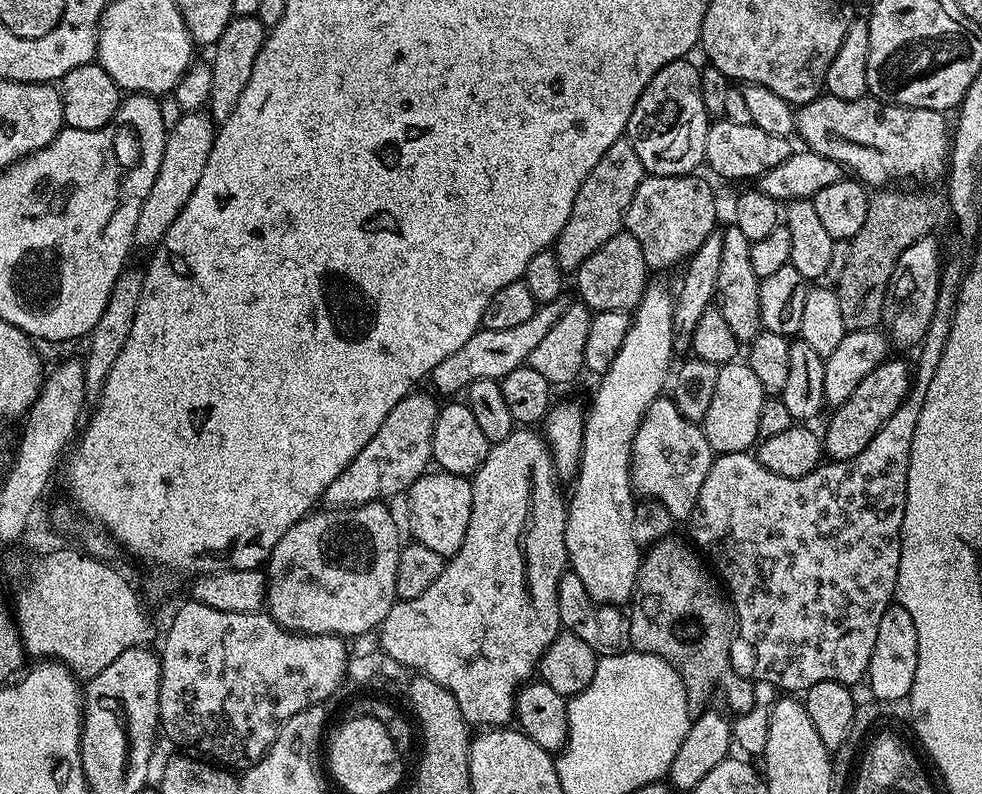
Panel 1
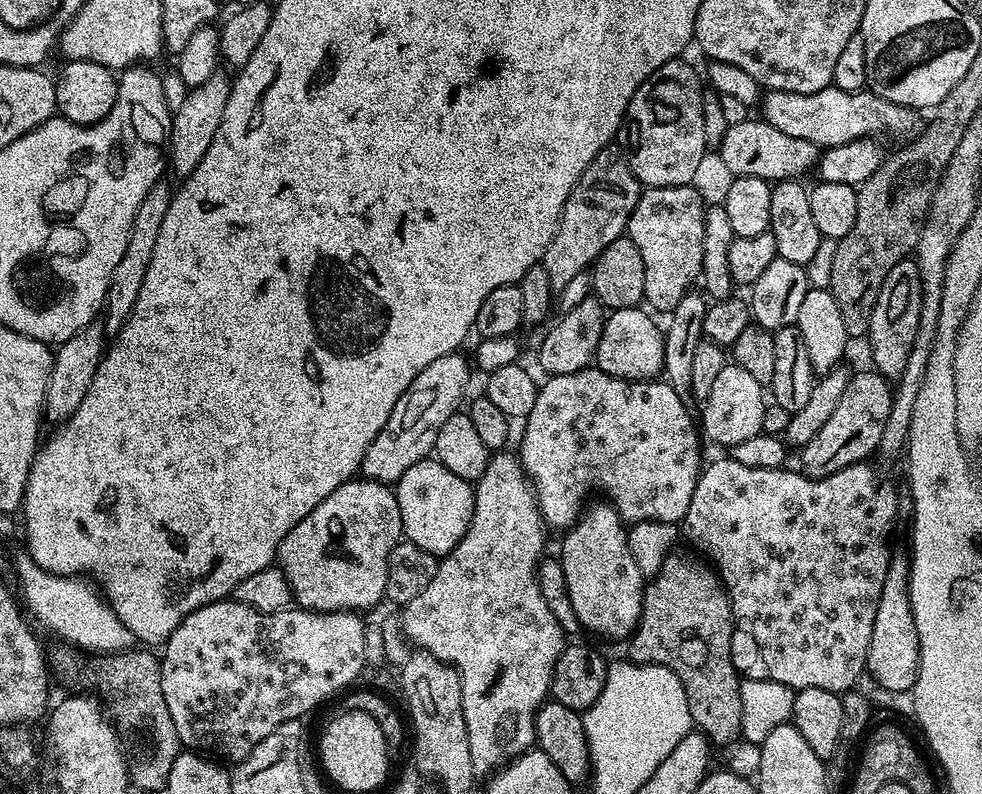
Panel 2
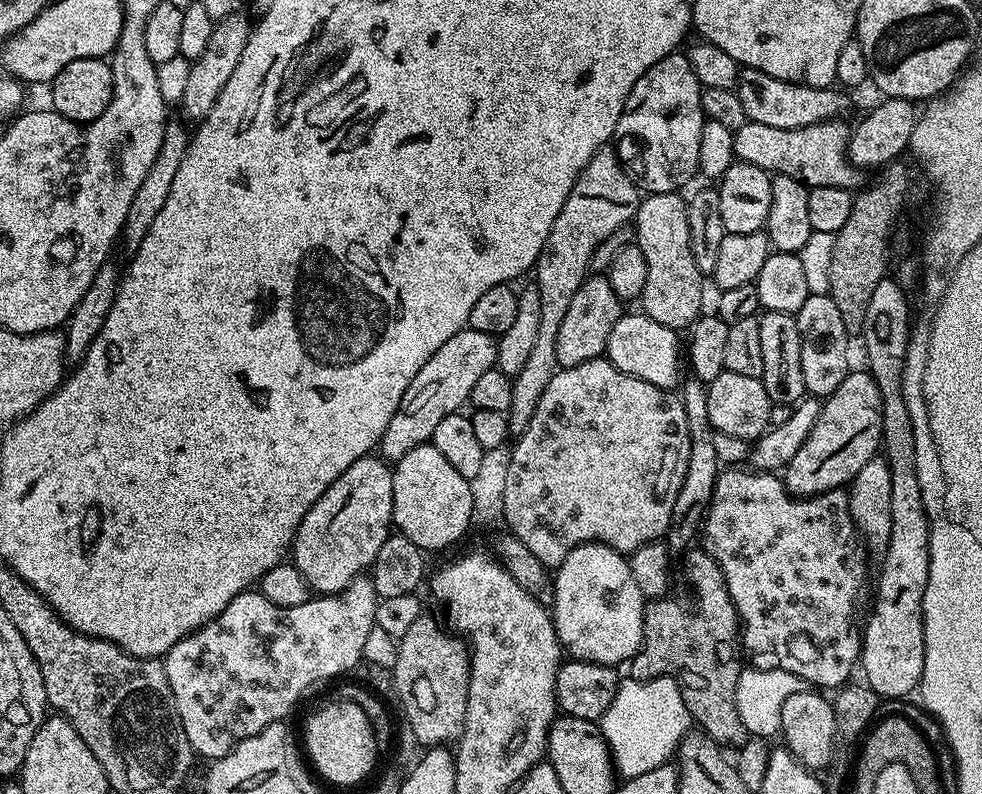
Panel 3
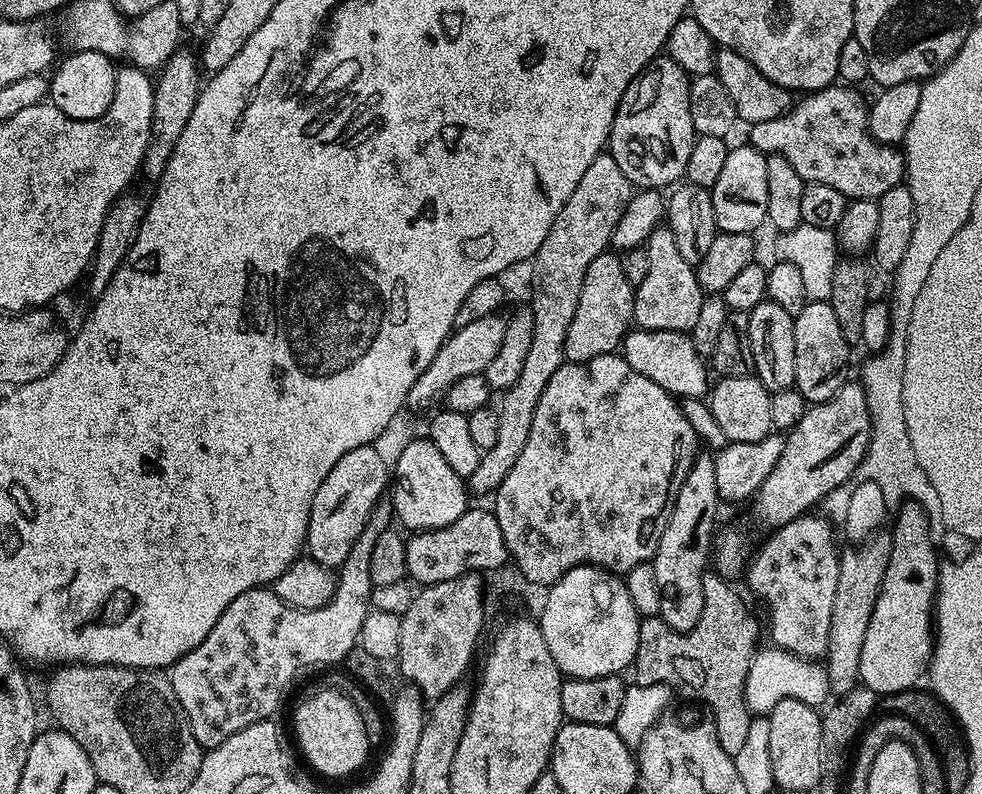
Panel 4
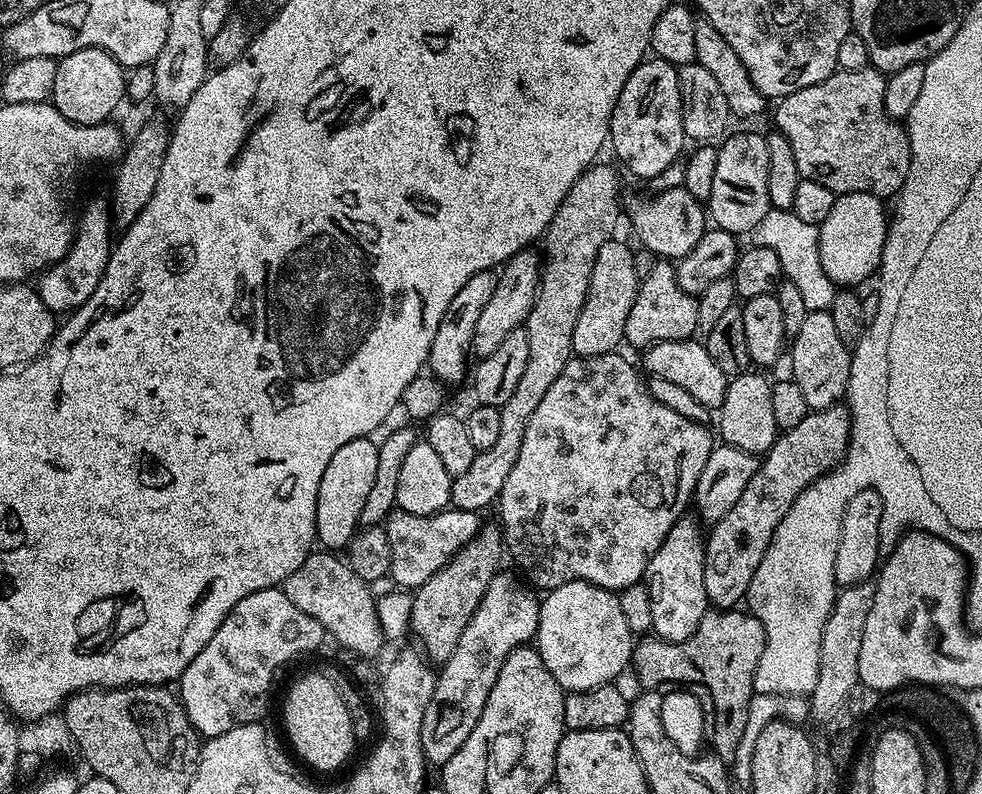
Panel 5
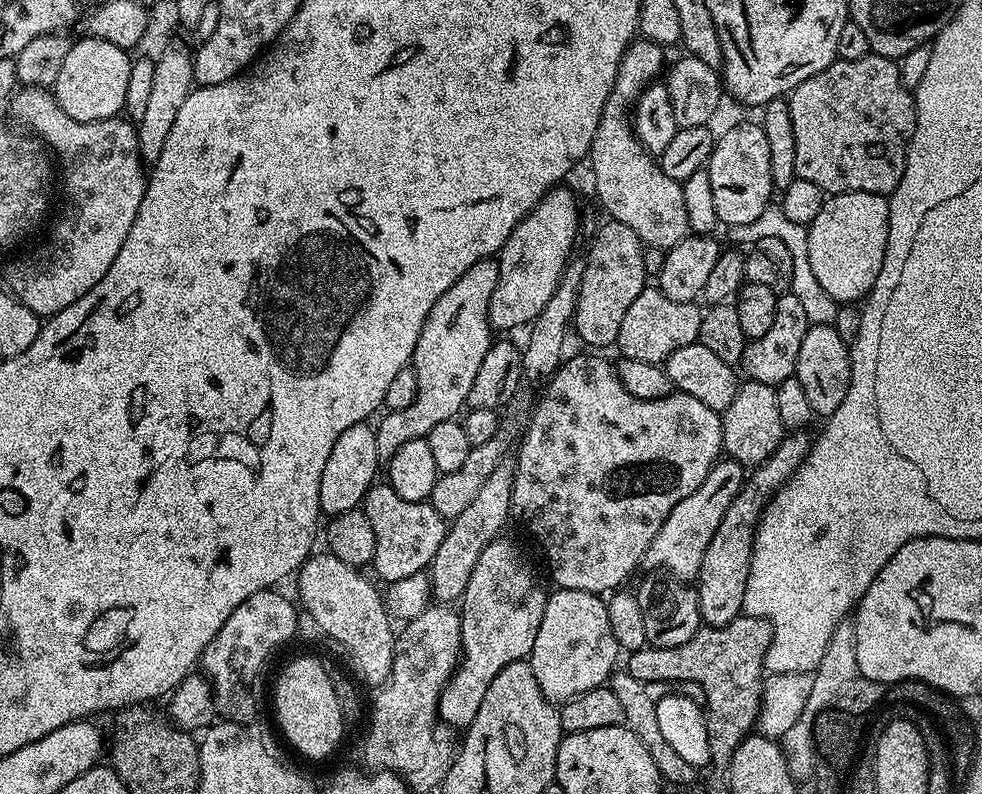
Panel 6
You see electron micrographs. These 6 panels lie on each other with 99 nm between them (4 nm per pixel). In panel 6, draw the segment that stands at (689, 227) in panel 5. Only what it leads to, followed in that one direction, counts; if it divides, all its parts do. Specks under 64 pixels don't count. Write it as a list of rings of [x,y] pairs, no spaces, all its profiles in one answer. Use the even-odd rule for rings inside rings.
[[[637,38],[628,45],[620,59],[616,81],[606,106],[602,106],[602,118],[598,130],[594,130],[594,142],[586,160],[592,163],[592,180],[596,183],[596,196],[607,215],[622,222],[638,234],[641,244],[665,250],[682,242],[690,229],[686,218],[686,198],[682,198],[683,183],[662,174],[659,163],[644,151],[636,137],[634,127],[635,102],[645,88],[657,79],[665,67],[665,49],[650,40]]]

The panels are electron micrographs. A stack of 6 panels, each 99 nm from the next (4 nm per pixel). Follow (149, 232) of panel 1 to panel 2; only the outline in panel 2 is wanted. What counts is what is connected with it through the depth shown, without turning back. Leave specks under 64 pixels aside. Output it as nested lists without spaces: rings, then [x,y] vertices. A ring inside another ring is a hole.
[[[217,70],[202,86],[189,88],[183,94],[180,105],[175,105],[172,112],[172,131],[168,134],[166,145],[166,160],[177,172],[180,178],[189,176],[206,158],[206,150],[210,150],[210,142],[214,142],[214,134],[218,134],[218,126],[222,122],[222,114],[226,114],[226,102],[230,98],[232,80],[223,76],[223,71]]]

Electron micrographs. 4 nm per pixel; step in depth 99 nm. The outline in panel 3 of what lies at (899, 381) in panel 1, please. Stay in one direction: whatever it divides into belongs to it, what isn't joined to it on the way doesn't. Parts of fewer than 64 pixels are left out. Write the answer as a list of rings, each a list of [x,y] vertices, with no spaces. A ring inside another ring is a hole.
[[[867,370],[849,371],[848,376],[842,378],[842,386],[821,403],[818,422],[806,442],[802,442],[802,450],[798,450],[783,469],[785,488],[793,497],[803,498],[851,485],[858,470],[881,451],[881,434],[882,398],[874,378]]]

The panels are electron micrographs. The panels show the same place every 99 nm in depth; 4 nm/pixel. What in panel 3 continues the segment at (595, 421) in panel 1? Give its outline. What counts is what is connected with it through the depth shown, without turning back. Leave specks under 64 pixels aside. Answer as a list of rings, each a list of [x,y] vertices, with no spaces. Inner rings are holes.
[[[579,544],[560,563],[554,572],[554,598],[550,605],[550,615],[554,622],[556,637],[561,649],[571,659],[585,660],[591,664],[610,664],[631,661],[644,641],[644,606],[646,597],[638,590],[634,574],[630,570],[625,553],[615,552],[605,544]]]

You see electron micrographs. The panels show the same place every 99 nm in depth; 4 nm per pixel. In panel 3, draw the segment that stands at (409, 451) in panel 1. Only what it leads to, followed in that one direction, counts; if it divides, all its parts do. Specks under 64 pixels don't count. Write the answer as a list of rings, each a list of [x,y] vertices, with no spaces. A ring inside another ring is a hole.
[[[464,328],[454,338],[447,340],[414,374],[414,382],[402,394],[402,402],[390,418],[390,426],[382,434],[378,452],[385,461],[395,462],[403,458],[414,446],[427,444],[434,434],[434,426],[446,418],[446,414],[461,411],[469,403],[474,386],[486,370],[496,367],[497,337],[491,332],[479,332],[473,328]]]

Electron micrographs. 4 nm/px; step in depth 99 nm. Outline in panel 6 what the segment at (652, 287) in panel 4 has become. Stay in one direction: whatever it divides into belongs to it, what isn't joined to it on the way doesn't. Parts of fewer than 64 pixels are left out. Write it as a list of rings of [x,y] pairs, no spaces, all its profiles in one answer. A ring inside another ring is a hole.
[[[645,286],[642,294],[638,294],[638,298],[634,298],[630,310],[626,310],[625,316],[622,317],[622,327],[618,330],[618,338],[615,342],[615,347],[620,348],[619,355],[626,360],[663,365],[664,361],[670,358],[670,354],[674,354],[674,350],[682,350],[682,346],[699,341],[702,312],[696,307],[695,303],[674,302],[670,298],[666,298],[666,294],[662,294],[659,287]]]

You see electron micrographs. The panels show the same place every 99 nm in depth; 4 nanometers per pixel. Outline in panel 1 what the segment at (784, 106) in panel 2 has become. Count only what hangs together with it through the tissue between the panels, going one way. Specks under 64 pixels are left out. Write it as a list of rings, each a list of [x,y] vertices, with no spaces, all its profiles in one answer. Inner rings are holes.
[[[821,94],[815,100],[811,100],[808,104],[799,105],[795,109],[796,113],[796,126],[795,131],[800,132],[800,136],[805,140],[807,151],[817,152],[826,158],[830,158],[834,162],[838,162],[842,167],[847,170],[855,179],[859,180],[865,186],[871,186],[873,189],[880,190],[885,186],[899,185],[899,180],[913,180],[913,185],[924,186],[926,184],[939,178],[945,173],[947,164],[950,160],[950,124],[946,121],[945,113],[935,112],[934,110],[926,110],[925,108],[905,108],[902,104],[889,104],[882,100],[875,98],[865,98],[862,100],[843,100],[842,98],[834,98],[827,94]]]

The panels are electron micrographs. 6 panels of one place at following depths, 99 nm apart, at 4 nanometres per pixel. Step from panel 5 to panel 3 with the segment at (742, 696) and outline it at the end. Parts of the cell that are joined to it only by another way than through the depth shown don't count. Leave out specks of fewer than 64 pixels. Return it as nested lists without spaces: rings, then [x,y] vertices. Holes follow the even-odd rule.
[[[706,550],[691,552],[684,560],[684,572],[696,595],[696,605],[683,608],[673,598],[652,598],[645,603],[644,641],[630,661],[630,676],[634,680],[673,677],[699,731],[720,748],[736,750],[750,739],[742,718],[738,718],[736,705],[736,687],[742,671],[742,625],[716,559]]]

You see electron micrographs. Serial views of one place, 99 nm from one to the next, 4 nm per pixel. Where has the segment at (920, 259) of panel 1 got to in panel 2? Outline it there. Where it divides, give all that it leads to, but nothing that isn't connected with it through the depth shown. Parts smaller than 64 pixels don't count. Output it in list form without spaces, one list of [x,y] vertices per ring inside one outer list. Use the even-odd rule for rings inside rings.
[[[905,258],[886,274],[886,282],[882,282],[882,290],[878,290],[878,302],[874,302],[874,310],[870,314],[870,326],[866,343],[872,351],[871,367],[889,382],[899,380],[902,370],[906,370],[906,358],[910,358],[910,350],[914,350],[914,338],[918,335],[918,318],[922,318],[922,282],[918,278],[918,266],[915,259]]]

